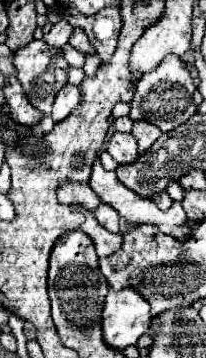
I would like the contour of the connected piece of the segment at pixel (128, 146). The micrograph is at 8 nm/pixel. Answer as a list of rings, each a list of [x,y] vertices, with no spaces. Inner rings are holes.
[[[114,133],[106,151],[112,155],[112,159],[120,165],[132,163],[138,157],[138,143],[132,133]]]

